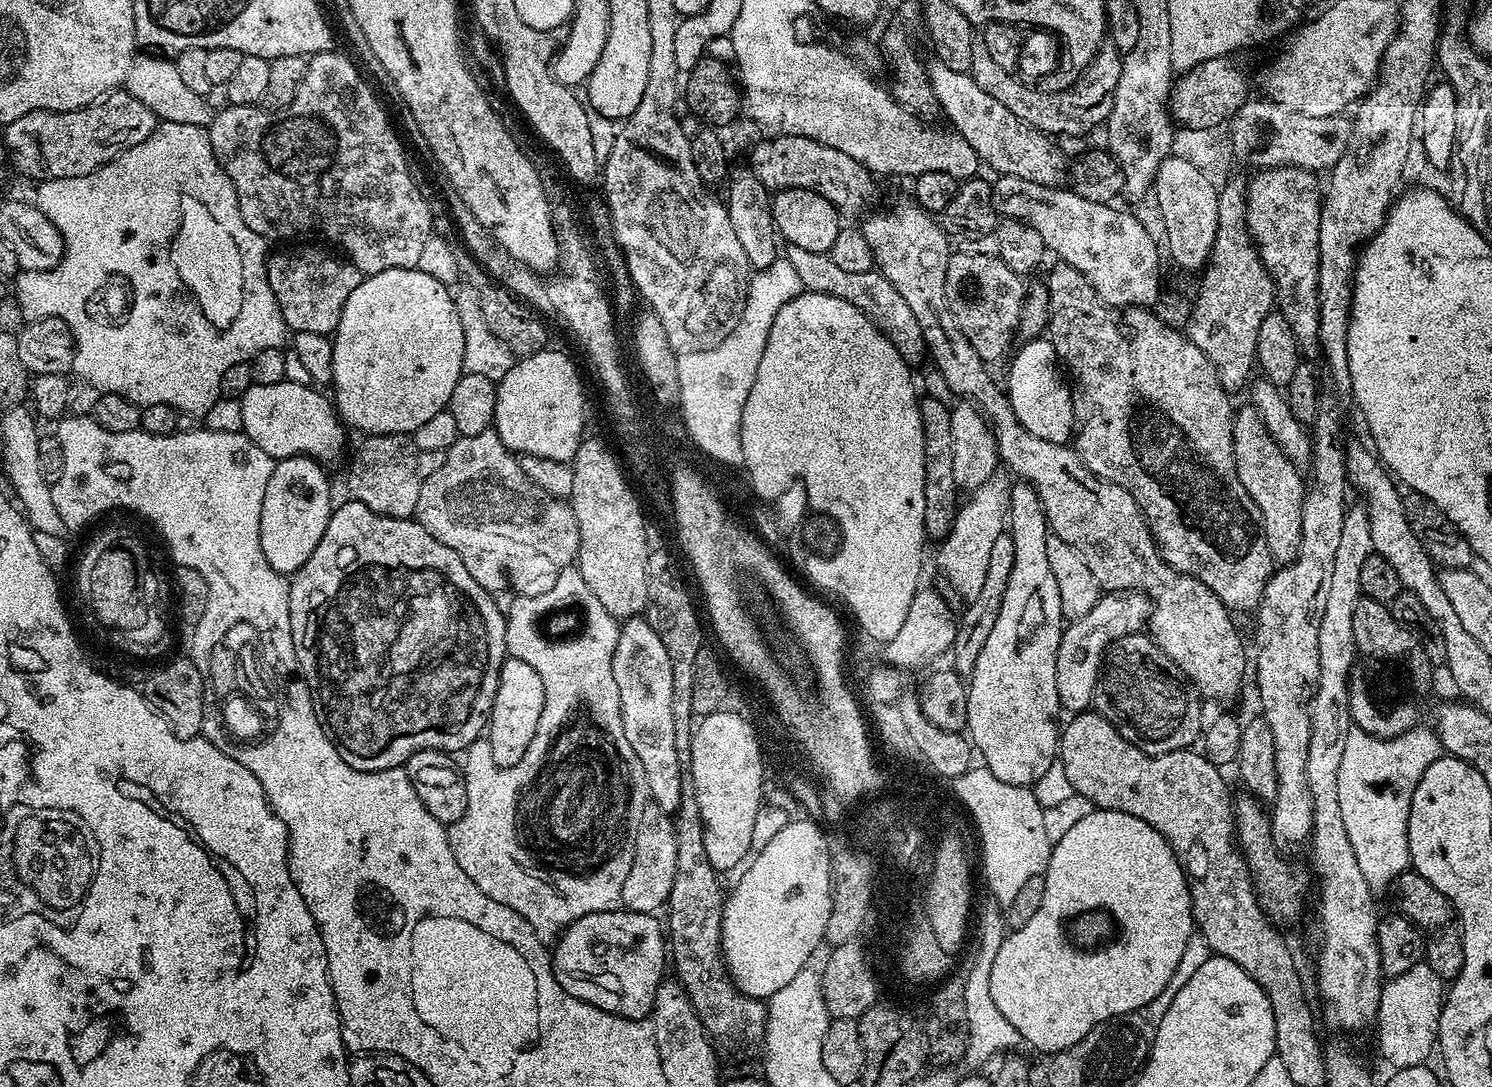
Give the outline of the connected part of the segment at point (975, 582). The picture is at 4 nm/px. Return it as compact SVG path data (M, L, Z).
M994 475L982 482L982 486L971 489L969 496L972 497L957 507L951 530L938 544L940 553L936 556L936 564L944 571L949 586L964 602L970 602L982 594L982 586L986 582L986 566L990 562L990 549L993 548L994 541L1006 532L1012 484L1009 477L1003 475Z

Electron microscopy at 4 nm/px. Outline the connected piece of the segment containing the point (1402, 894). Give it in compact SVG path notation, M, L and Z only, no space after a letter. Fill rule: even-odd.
M1414 870L1403 872L1397 880L1392 881L1390 893L1396 899L1399 915L1412 921L1424 934L1424 960L1445 982L1455 980L1462 970L1464 961L1464 942L1461 929L1451 902L1441 894L1426 878L1422 878Z

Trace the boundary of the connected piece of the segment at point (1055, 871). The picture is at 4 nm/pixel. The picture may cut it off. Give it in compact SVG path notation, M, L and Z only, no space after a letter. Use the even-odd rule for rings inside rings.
M1096 808L1086 818L1082 818L1067 832L1057 844L1052 845L1052 857L1044 875L1042 890L1042 906L1034 913L1034 918L1026 922L1026 926L1013 928L1000 941L998 955L994 957L994 967L990 969L990 998L994 998L994 1006L1002 1010L1006 1022L1018 1030L1021 1041L1025 1045L1033 1044L1040 1052L1055 1054L1074 1046L1090 1030L1094 1030L1102 1022L1115 1016L1139 1012L1154 1002L1162 990L1166 990L1166 982L1170 982L1170 974L1174 974L1178 961L1182 958L1182 950L1186 950L1186 942L1194 934L1194 913L1192 910L1192 893L1188 890L1188 878L1184 875L1184 867L1172 853L1172 848L1154 826L1142 822L1142 818L1134 818L1130 814L1122 814L1114 810Z

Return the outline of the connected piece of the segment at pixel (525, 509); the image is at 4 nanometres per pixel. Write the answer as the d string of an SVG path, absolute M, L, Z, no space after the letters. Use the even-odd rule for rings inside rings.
M489 430L482 434L473 436L461 436L447 450L448 457L445 464L438 469L435 474L423 477L418 490L418 506L414 513L416 523L421 524L438 542L450 546L462 558L466 570L470 570L470 578L478 582L487 592L501 594L500 592L512 592L516 596L533 596L542 594L558 582L558 578L564 573L564 569L569 567L577 559L580 550L580 535L578 534L578 522L574 518L574 510L567 499L551 496L542 490L542 486L534 486L530 478L526 478L526 470L522 470L517 453L511 452L502 442L502 438L495 430Z

